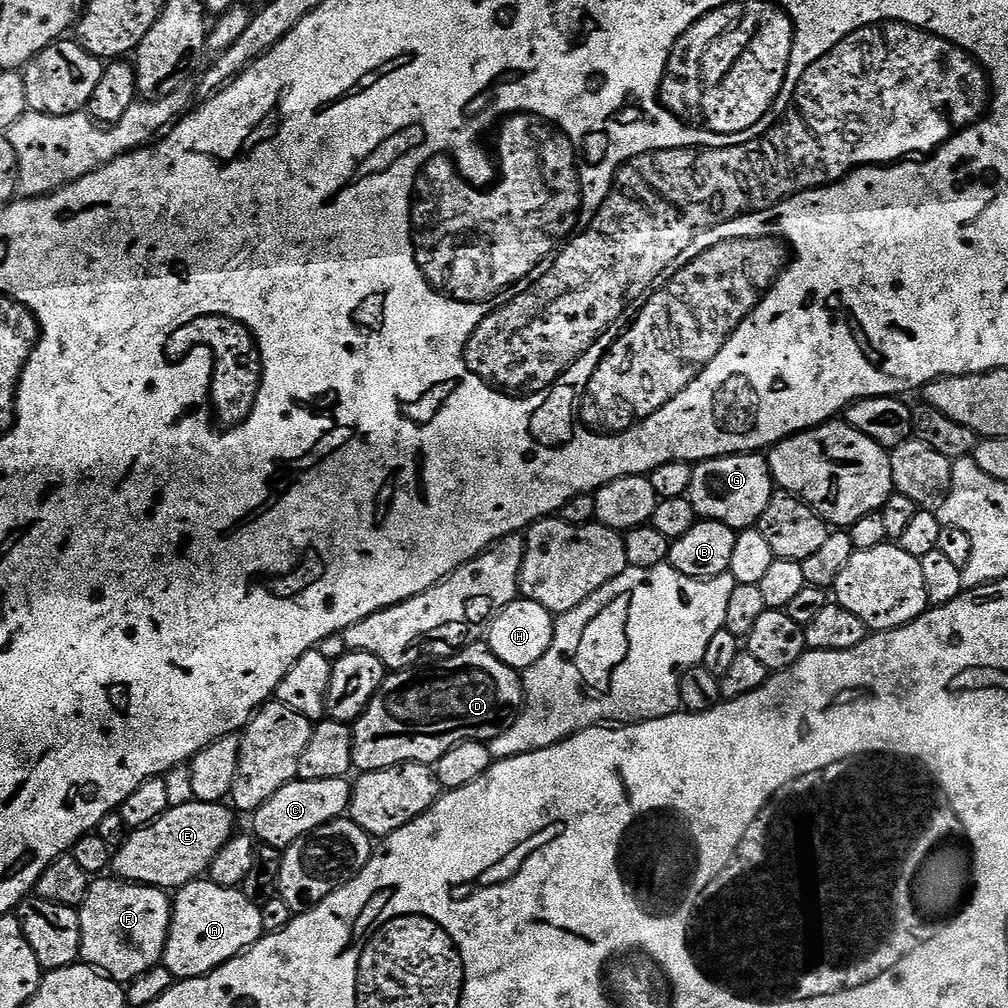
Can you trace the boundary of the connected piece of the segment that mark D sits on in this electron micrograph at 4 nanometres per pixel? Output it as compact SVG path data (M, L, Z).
M480 642L467 648L459 649L455 654L441 659L437 664L440 664L437 668L428 668L425 672L416 672L420 670L396 670L391 674L385 675L384 685L376 692L374 699L368 703L368 709L360 715L359 720L355 721L354 724L352 763L357 773L393 768L399 764L427 764L435 766L442 758L442 754L446 754L446 750L450 750L467 740L490 742L494 738L501 736L506 730L510 730L510 726L514 726L514 722L524 710L524 682L521 673L517 669L506 666L506 662L499 660L487 646Z

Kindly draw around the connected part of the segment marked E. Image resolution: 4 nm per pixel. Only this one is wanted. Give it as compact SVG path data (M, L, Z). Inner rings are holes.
M194 799L188 805L169 807L152 824L135 829L128 841L115 849L111 871L129 884L179 890L211 869L216 855L233 839L236 819L237 813L224 802L207 804Z

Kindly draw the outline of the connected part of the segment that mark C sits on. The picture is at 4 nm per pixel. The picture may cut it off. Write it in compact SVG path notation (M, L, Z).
M343 776L321 780L297 778L282 786L282 790L278 790L278 794L270 798L270 802L251 813L251 831L261 845L283 850L298 842L298 838L326 826L331 820L341 819L349 811L351 803L352 784Z

